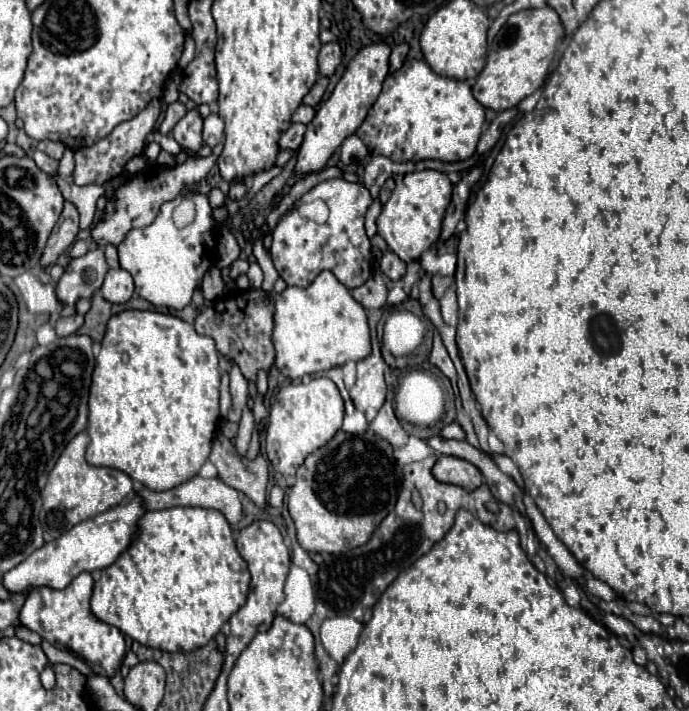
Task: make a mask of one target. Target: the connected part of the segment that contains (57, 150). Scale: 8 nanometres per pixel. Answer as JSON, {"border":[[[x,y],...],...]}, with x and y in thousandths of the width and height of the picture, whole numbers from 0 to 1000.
{"border":[[[65,195],[65,198],[60,198],[57,201],[57,207],[54,207],[57,212],[62,212],[62,215],[68,215],[71,221],[77,221],[77,224],[89,224],[91,221],[91,212],[94,212],[94,204],[91,201],[83,201],[83,198],[71,198],[71,195]]]}

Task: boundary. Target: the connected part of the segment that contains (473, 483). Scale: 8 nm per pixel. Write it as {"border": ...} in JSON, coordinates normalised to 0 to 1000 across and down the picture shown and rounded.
{"border":[[[640,640],[628,657],[628,668],[640,679],[657,679],[672,688],[695,688],[701,682],[698,662],[689,654],[666,646],[666,643]]]}

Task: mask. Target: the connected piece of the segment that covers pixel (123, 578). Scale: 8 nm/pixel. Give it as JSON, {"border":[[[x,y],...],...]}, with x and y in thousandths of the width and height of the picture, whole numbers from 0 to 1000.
{"border":[[[292,713],[213,719],[199,733],[199,750],[187,772],[181,772],[164,795],[147,803],[147,814],[135,826],[132,859],[147,873],[170,882],[179,893],[187,893],[205,907],[245,918],[280,916],[300,907],[321,887],[324,876],[353,854],[361,820],[364,809],[358,792],[344,778],[335,741],[318,719]]]}

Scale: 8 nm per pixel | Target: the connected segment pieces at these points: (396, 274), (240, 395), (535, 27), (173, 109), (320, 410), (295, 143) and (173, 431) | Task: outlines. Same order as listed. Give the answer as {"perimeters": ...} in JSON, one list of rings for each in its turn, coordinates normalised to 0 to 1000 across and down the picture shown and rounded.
{"perimeters":[[[[559,353],[556,356],[556,364],[553,364],[553,381],[565,392],[576,395],[576,392],[582,392],[588,387],[588,370],[570,353]]],[[[341,511],[335,516],[332,527],[335,527],[335,564],[338,564],[338,570],[332,575],[329,589],[344,595],[350,589],[350,578],[358,570],[358,556],[361,556],[358,553],[358,533],[353,530],[353,525],[347,522],[347,513],[341,513]]],[[[800,10],[762,13],[742,21],[710,66],[707,91],[695,103],[692,117],[687,120],[689,139],[701,150],[716,156],[733,156],[747,150],[753,142],[768,136],[791,117],[806,69],[814,58],[817,58],[817,35]]],[[[254,142],[254,145],[248,145],[245,150],[242,150],[242,159],[239,159],[239,167],[237,167],[237,173],[231,176],[231,184],[237,187],[237,190],[245,190],[248,184],[251,184],[251,179],[254,179],[254,173],[270,162],[271,152],[266,145],[260,145],[260,142]]],[[[457,530],[448,539],[422,539],[405,547],[390,578],[385,603],[385,634],[396,660],[408,668],[428,668],[443,643],[475,623],[498,595],[498,561],[480,533]]],[[[425,173],[408,193],[405,193],[405,210],[414,212],[414,210],[422,210],[422,212],[431,212],[437,198],[440,198],[440,190],[443,190],[443,176],[437,173]]],[[[179,437],[173,443],[164,443],[155,454],[155,466],[152,466],[152,474],[147,480],[147,494],[138,505],[135,536],[132,536],[132,547],[129,547],[125,606],[132,615],[132,620],[129,620],[126,637],[123,637],[126,651],[141,654],[141,657],[173,660],[173,662],[184,665],[190,674],[205,677],[219,691],[245,691],[248,685],[260,685],[260,679],[269,679],[283,665],[289,665],[292,654],[303,646],[306,620],[309,620],[309,612],[312,612],[315,595],[318,595],[318,539],[321,539],[318,496],[312,491],[312,480],[306,474],[286,471],[280,457],[269,454],[260,446],[237,443],[237,440],[228,440],[228,437]]]]}

